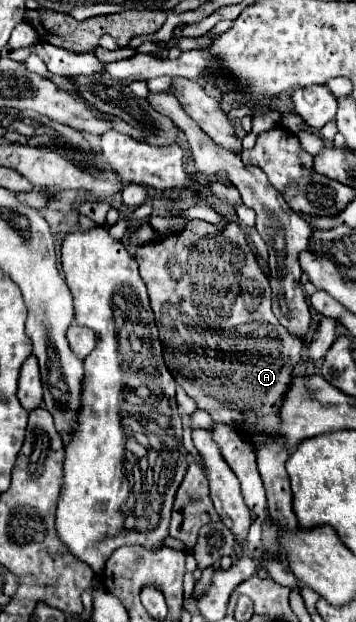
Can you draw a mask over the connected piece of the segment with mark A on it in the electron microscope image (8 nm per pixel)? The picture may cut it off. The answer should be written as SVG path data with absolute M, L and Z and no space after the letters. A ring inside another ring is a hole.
M230 223L230 227L224 233L216 231L216 237L214 235L200 237L192 231L184 231L178 237L140 245L136 251L136 261L140 265L140 277L144 279L146 287L148 287L146 269L150 267L154 269L158 265L168 265L170 273L166 275L172 275L172 269L174 273L180 275L180 283L172 283L172 277L170 279L162 277L158 281L158 287L156 283L154 287L152 285L148 287L148 295L150 295L150 305L156 315L156 325L160 329L160 341L166 347L164 349L166 367L170 369L170 373L176 377L176 381L182 387L186 387L188 383L180 379L202 381L204 385L200 387L200 391L188 391L188 395L198 403L198 407L202 409L202 401L212 399L210 413L212 417L220 415L220 421L214 421L214 423L228 425L240 433L256 431L256 427L260 427L260 431L280 431L280 401L284 399L284 391L288 391L292 383L292 369L302 357L304 343L288 335L288 331L284 331L284 327L274 317L272 305L270 305L272 301L270 283L264 277L264 271L258 265L258 257L254 255L244 231L234 223ZM240 273L254 273L254 279L240 281ZM232 335L234 337L260 335L260 343L256 343L258 339L252 339L252 343L238 341Z

